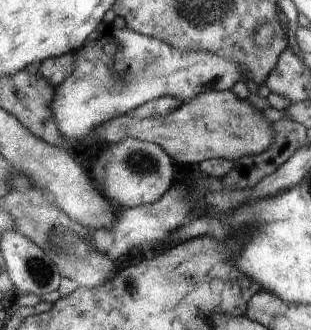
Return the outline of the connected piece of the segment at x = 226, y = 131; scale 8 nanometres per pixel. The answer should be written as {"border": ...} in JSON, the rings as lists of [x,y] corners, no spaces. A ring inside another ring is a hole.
{"border":[[[230,90],[206,91],[180,107],[166,117],[148,117],[140,119],[132,113],[119,115],[96,129],[97,142],[92,147],[100,149],[132,137],[140,141],[158,144],[172,159],[173,163],[182,163],[190,168],[204,160],[222,157],[238,159],[242,155],[264,153],[272,141],[272,125],[263,119],[262,111],[249,105],[246,99],[235,97]]]}

